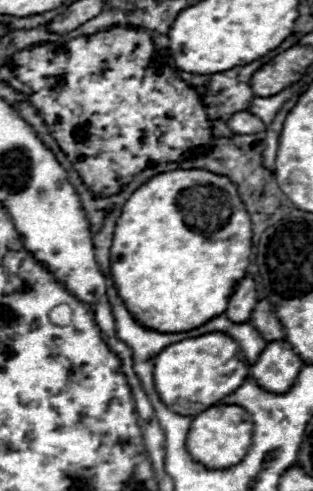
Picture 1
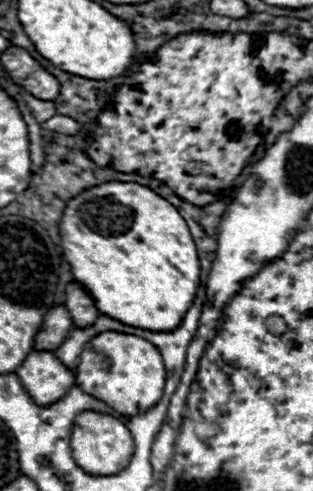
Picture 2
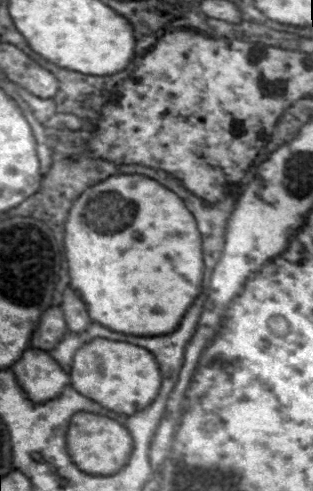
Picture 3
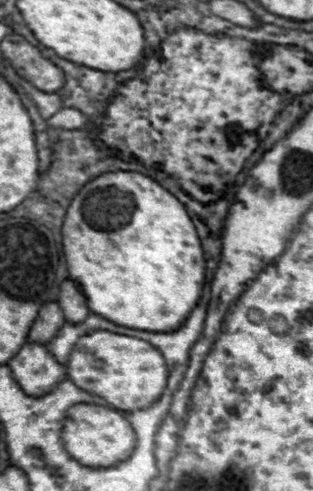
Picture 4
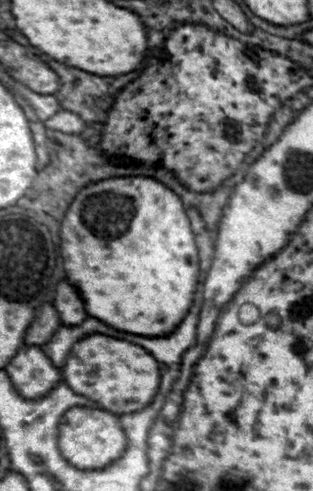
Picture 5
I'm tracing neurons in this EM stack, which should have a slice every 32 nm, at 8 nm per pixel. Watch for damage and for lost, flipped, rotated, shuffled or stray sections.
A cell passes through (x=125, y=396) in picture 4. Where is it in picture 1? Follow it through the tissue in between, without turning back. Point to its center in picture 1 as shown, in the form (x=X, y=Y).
(x=188, y=376)

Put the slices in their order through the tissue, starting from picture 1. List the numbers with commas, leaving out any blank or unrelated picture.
1, 5, 4, 2, 3

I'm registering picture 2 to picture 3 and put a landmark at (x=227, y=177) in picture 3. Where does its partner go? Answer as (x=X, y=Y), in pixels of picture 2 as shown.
(x=219, y=182)

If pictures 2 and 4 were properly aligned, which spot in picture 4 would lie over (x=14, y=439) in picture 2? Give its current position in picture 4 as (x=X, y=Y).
(x=4, y=431)

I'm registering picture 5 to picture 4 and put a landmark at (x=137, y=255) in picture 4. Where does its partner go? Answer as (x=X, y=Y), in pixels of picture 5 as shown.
(x=135, y=261)

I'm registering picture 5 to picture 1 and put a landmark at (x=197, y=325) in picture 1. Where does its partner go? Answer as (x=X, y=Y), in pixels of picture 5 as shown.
(x=114, y=325)

